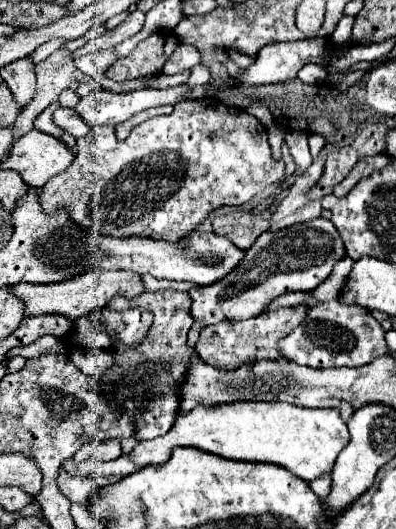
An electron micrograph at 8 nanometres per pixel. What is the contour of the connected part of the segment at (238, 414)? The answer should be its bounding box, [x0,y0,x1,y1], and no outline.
[63,401,349,481]

